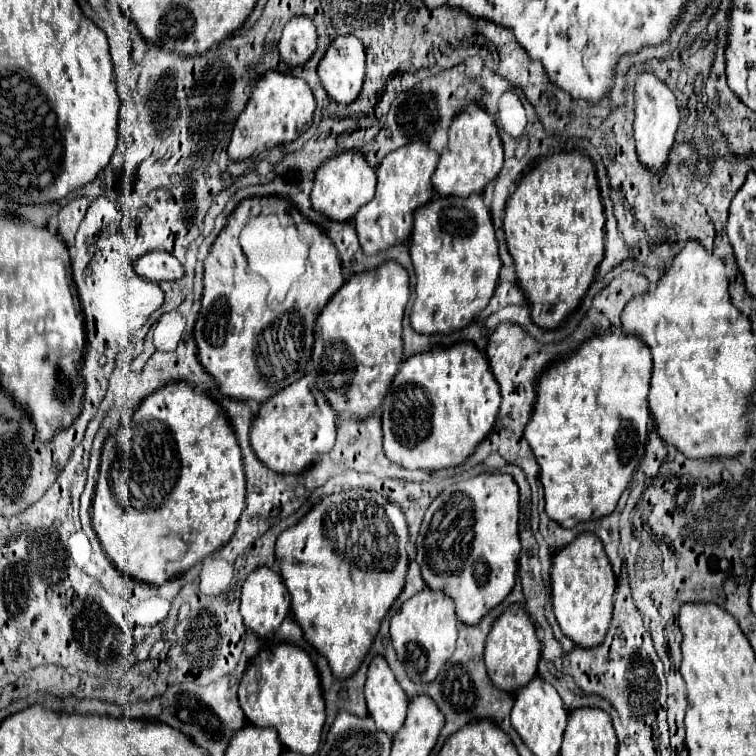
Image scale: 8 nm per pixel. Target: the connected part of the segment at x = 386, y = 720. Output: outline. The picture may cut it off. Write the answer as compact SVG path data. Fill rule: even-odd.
M375 656L369 664L365 682L365 700L369 714L379 730L393 736L403 726L409 698L397 684L383 656Z

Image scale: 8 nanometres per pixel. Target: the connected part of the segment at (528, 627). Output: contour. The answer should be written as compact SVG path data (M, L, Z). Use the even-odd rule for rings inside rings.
M513 604L509 606L493 624L485 640L485 666L491 682L505 690L515 692L525 686L537 674L537 662L541 654L541 644L535 634L535 626L523 606Z

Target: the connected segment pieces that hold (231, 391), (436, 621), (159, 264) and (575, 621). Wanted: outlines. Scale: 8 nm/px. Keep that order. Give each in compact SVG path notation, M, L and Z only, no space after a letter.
M279 198L279 208L285 208L287 212L271 210L271 214L255 214L255 218L247 222L249 226L243 226L249 218L249 212L247 208L243 210L243 206L239 204L237 210L229 216L221 234L215 238L213 248L205 260L205 286L199 318L195 324L195 342L203 368L213 378L217 378L219 390L235 400L265 402L269 396L277 394L279 390L283 390L285 386L289 386L305 374L305 364L311 358L315 342L315 320L321 308L343 286L345 280L341 272L339 254L335 246L331 246L331 238L327 238L327 234L323 234L319 226L307 222L289 200Z
M423 588L421 592L413 594L391 618L391 642L411 682L417 684L431 682L439 674L443 664L451 658L455 650L455 640L457 640L455 604L443 592Z
M147 252L135 260L133 268L137 276L147 278L151 282L179 280L183 276L183 266L175 256L167 252Z
M591 532L579 534L571 544L563 546L553 554L551 564L551 602L553 614L561 626L561 632L571 638L577 646L591 648L603 640L613 608L615 572L603 550L603 544Z

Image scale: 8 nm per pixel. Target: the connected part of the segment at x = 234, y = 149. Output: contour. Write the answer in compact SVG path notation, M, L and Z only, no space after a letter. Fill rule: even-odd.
M275 70L263 72L255 80L255 86L251 86L251 98L243 108L243 114L239 114L235 122L231 142L227 148L229 158L245 160L277 144L295 140L301 132L305 132L311 126L313 110L315 110L315 98L305 80Z

